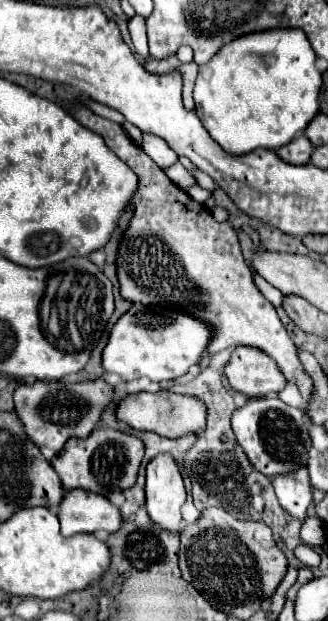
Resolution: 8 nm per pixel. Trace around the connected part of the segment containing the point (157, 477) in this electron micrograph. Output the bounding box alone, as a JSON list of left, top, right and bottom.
[147,454,185,532]

